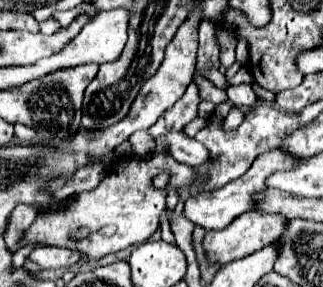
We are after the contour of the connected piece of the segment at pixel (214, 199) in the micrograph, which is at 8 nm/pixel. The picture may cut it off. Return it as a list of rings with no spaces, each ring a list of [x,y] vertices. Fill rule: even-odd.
[[[277,148],[277,150],[271,150],[267,154],[263,154],[261,158],[257,158],[251,168],[237,180],[225,184],[223,188],[217,188],[217,190],[211,190],[211,192],[201,192],[197,196],[191,196],[185,200],[185,216],[197,224],[197,226],[203,226],[205,230],[223,230],[225,226],[229,226],[231,220],[235,220],[239,214],[247,212],[247,210],[255,210],[257,208],[257,194],[259,192],[265,192],[267,186],[265,186],[265,178],[269,178],[273,172],[279,172],[279,170],[285,170],[285,168],[295,168],[297,164],[301,162],[301,158],[297,156],[289,156],[289,152],[285,152],[285,148]]]

